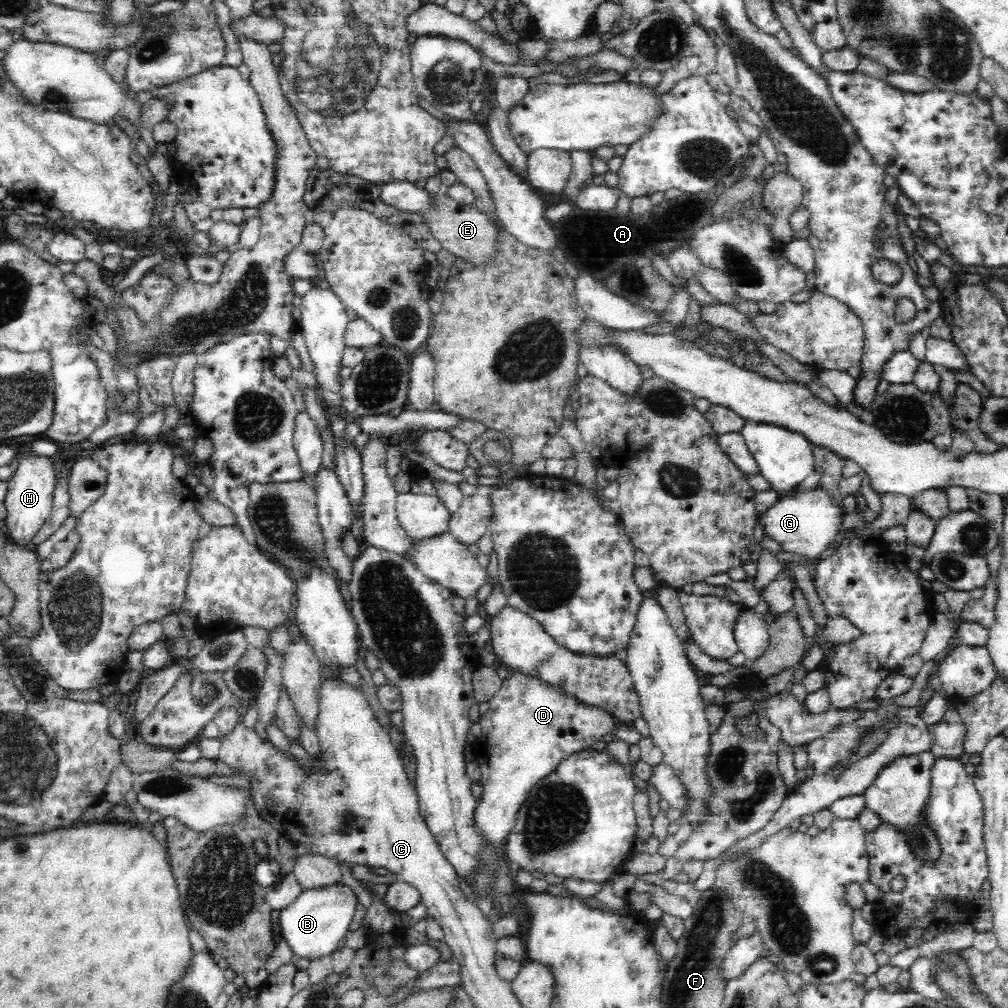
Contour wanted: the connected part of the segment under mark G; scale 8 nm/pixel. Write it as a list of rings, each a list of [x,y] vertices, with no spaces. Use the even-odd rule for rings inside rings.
[[[813,489],[811,492],[784,494],[774,506],[759,514],[758,522],[768,542],[777,543],[783,552],[806,556],[809,565],[813,565],[818,556],[835,542],[843,523],[841,516],[838,505],[828,495]]]

